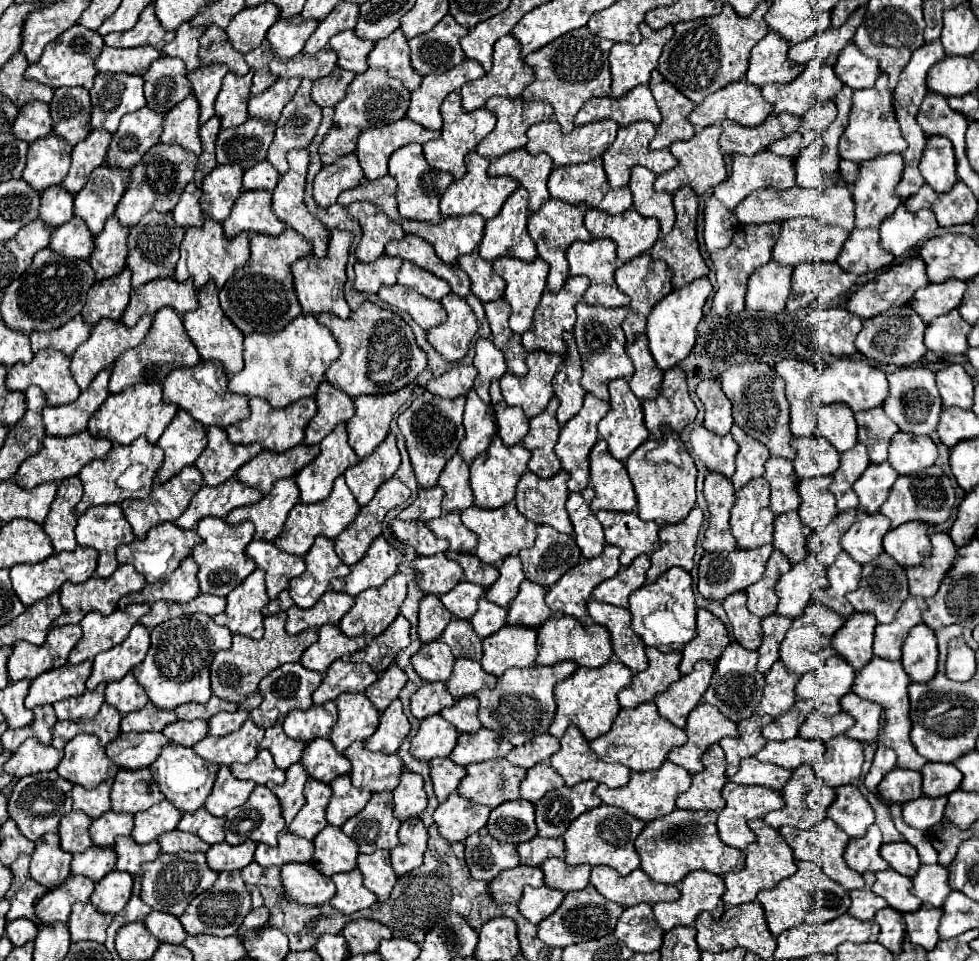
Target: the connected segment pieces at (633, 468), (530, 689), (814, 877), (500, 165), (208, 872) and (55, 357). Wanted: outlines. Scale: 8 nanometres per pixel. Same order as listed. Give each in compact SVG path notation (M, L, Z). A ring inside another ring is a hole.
M665 436L655 442L657 444L643 442L625 462L627 474L637 494L637 514L643 520L677 524L691 508L695 508L697 468L687 448L675 436Z
M559 662L555 666L531 666L531 668L511 668L501 678L493 690L479 690L479 720L485 728L501 734L513 746L521 746L531 738L545 734L553 722L555 700L553 688L557 682L569 678L577 670L575 662Z
M797 862L797 872L781 880L771 890L761 890L757 900L765 908L765 920L773 936L779 936L783 930L799 924L829 922L849 910L849 894L815 864L815 862Z
M521 148L493 160L489 166L489 174L515 178L529 192L529 212L537 212L549 200L547 178L551 168L551 156L531 156L525 148Z
M179 852L179 854L159 854L157 860L143 864L143 888L141 888L141 900L149 904L153 910L169 912L173 916L181 916L183 910L189 906L189 902L199 896L201 892L209 890L213 882L217 880L217 872L213 872L203 852Z
M39 350L29 364L15 364L7 372L7 390L25 392L29 386L39 386L47 406L63 406L79 396L79 386L69 372L69 358L59 350Z

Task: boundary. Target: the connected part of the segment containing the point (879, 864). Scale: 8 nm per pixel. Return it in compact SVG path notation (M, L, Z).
M871 826L863 838L853 838L847 844L847 850L843 854L847 866L851 866L855 872L881 872L887 870L887 862L879 856L881 848L881 834L879 826Z

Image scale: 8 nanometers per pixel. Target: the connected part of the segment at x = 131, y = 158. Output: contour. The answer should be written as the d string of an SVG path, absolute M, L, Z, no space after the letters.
M147 108L123 116L119 130L113 134L105 164L119 170L129 170L135 166L135 162L139 162L139 158L159 142L161 122L163 116Z

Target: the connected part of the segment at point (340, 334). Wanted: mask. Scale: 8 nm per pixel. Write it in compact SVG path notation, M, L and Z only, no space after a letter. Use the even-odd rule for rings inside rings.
M363 302L347 320L341 320L335 314L319 314L317 320L331 330L341 348L341 356L327 368L325 380L351 398L397 392L413 384L427 366L427 356L417 348L413 330L403 318L371 302Z

